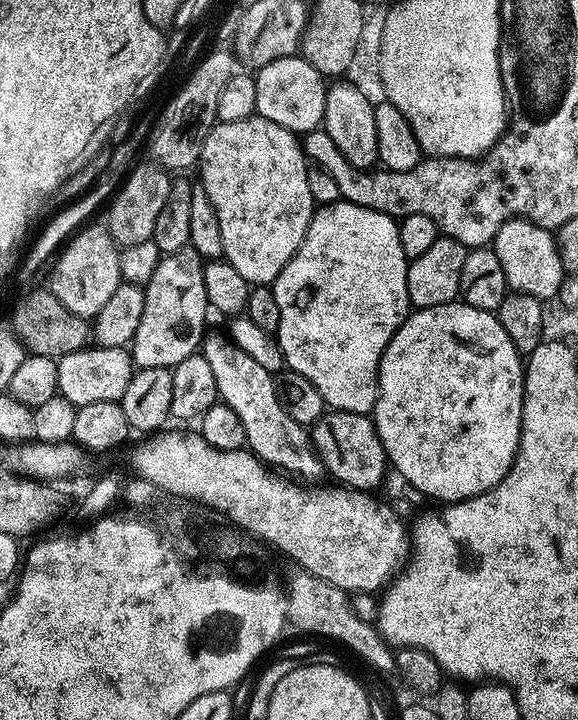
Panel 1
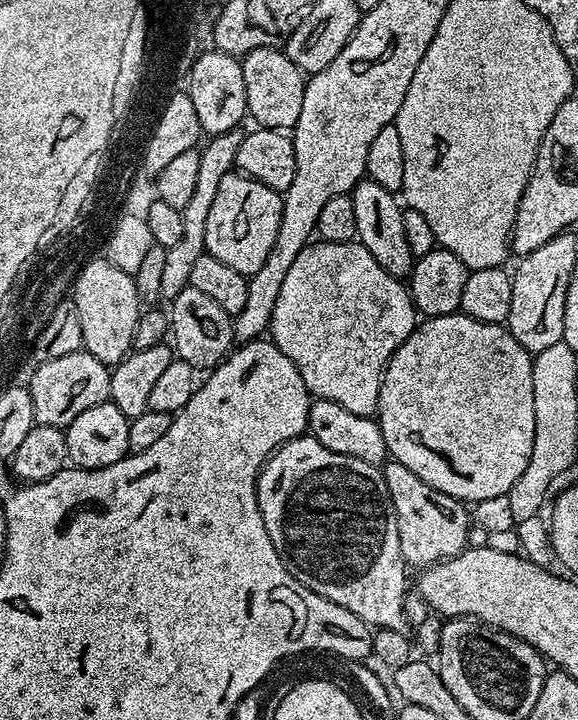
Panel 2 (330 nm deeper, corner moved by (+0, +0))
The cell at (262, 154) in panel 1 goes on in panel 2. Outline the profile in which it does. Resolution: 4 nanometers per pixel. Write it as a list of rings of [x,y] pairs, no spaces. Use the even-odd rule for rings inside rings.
[[[239,171],[228,172],[218,186],[210,218],[206,218],[205,253],[245,277],[252,276],[262,270],[266,258],[270,258],[270,250],[278,238],[283,209],[284,198],[281,193]]]

